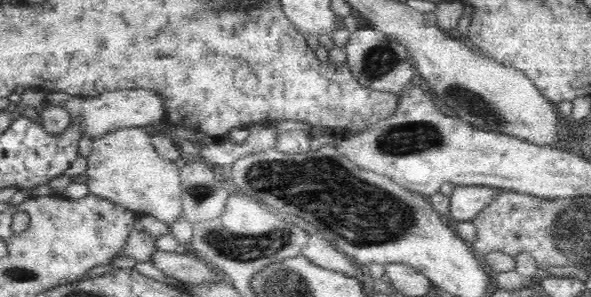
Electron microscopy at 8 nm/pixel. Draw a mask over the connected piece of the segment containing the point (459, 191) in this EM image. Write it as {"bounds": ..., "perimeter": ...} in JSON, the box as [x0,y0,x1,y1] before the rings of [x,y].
{"bounds":[449,186,499,221],"perimeter":[[[455,186],[449,195],[449,213],[458,221],[471,221],[499,190],[492,187]]]}

